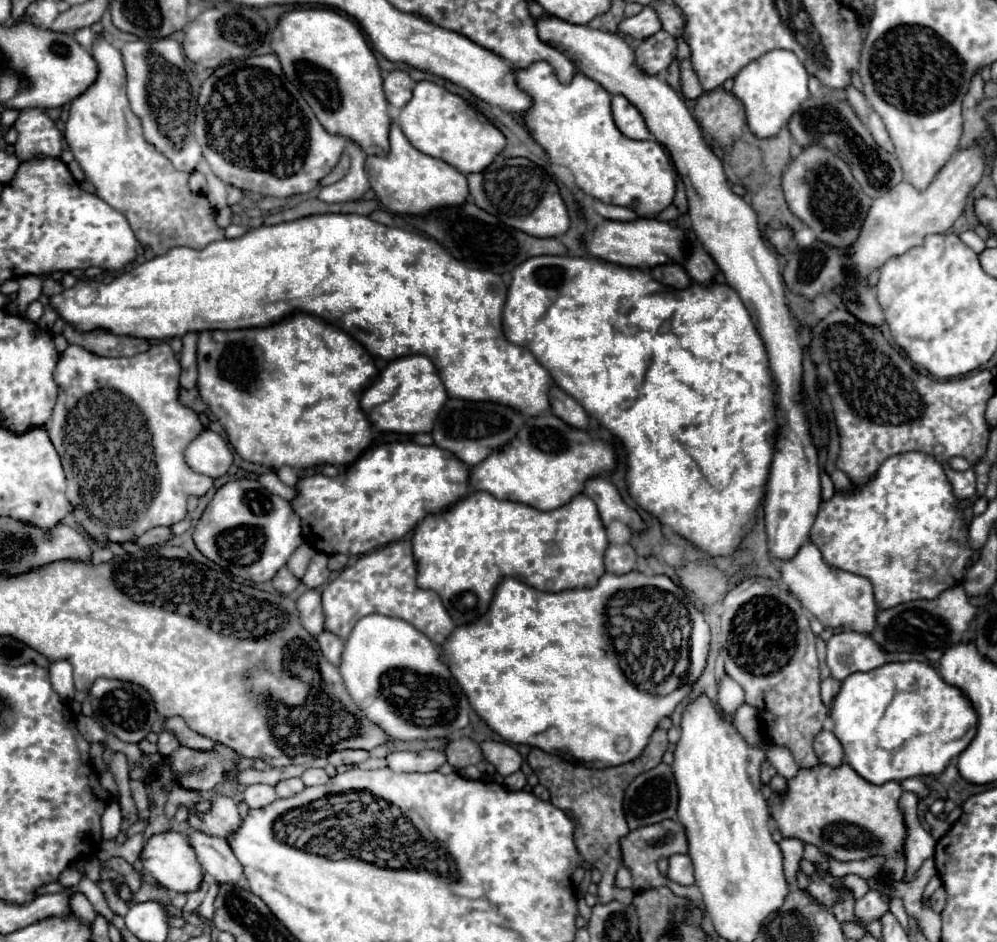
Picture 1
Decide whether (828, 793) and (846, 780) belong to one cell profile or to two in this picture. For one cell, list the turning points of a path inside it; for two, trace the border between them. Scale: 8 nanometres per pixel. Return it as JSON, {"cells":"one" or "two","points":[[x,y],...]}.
{"cells":"one","points":[[828,787]]}

